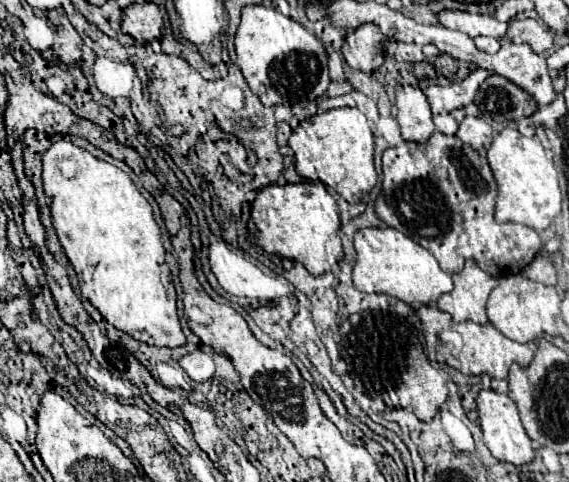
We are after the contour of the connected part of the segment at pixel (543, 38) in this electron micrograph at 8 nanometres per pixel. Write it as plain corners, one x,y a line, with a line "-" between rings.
533,18
511,22
507,38
511,42
525,42
525,44
529,44
537,54
553,48
553,32
547,26
543,26
541,22
533,20

